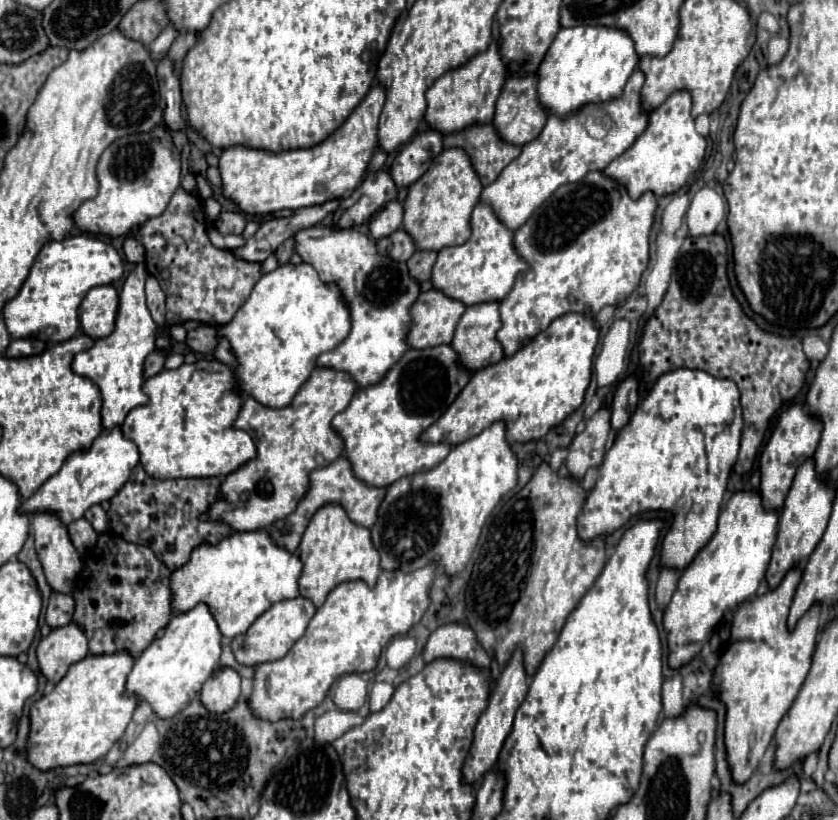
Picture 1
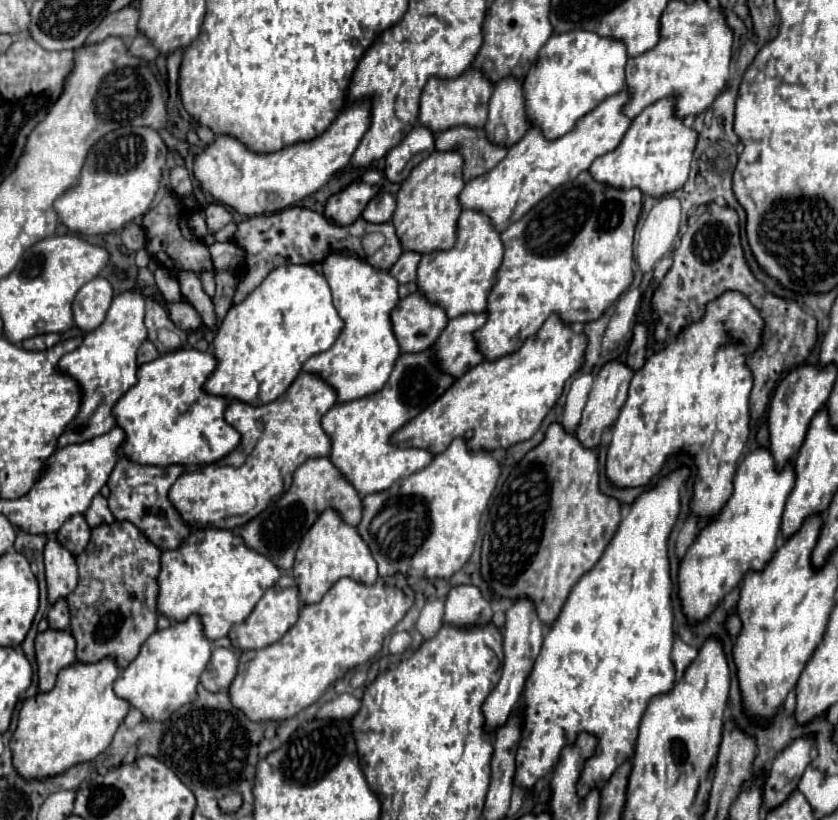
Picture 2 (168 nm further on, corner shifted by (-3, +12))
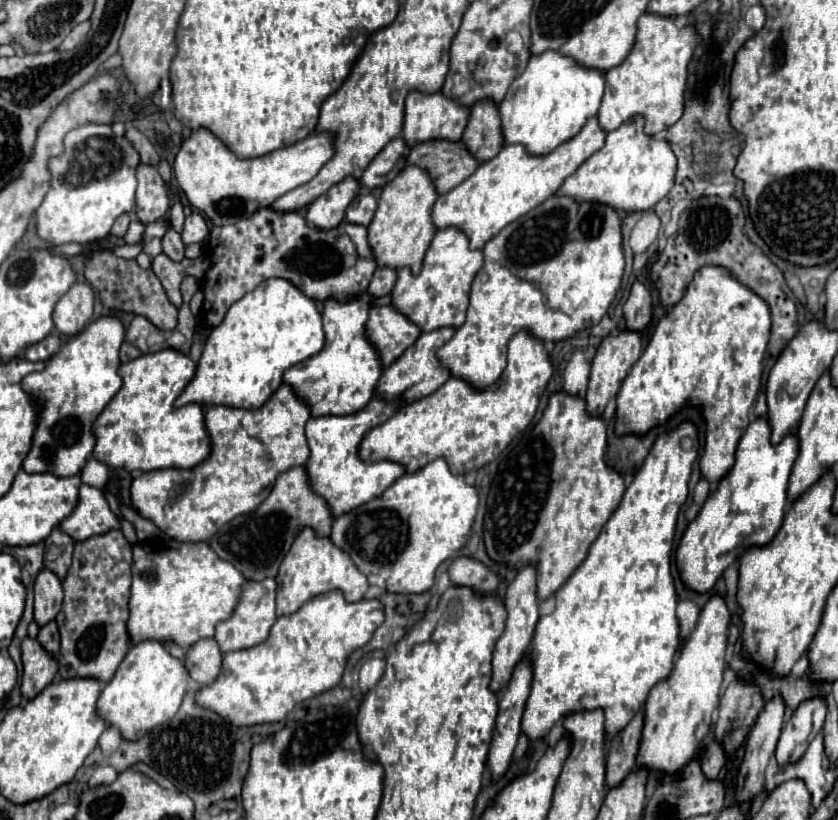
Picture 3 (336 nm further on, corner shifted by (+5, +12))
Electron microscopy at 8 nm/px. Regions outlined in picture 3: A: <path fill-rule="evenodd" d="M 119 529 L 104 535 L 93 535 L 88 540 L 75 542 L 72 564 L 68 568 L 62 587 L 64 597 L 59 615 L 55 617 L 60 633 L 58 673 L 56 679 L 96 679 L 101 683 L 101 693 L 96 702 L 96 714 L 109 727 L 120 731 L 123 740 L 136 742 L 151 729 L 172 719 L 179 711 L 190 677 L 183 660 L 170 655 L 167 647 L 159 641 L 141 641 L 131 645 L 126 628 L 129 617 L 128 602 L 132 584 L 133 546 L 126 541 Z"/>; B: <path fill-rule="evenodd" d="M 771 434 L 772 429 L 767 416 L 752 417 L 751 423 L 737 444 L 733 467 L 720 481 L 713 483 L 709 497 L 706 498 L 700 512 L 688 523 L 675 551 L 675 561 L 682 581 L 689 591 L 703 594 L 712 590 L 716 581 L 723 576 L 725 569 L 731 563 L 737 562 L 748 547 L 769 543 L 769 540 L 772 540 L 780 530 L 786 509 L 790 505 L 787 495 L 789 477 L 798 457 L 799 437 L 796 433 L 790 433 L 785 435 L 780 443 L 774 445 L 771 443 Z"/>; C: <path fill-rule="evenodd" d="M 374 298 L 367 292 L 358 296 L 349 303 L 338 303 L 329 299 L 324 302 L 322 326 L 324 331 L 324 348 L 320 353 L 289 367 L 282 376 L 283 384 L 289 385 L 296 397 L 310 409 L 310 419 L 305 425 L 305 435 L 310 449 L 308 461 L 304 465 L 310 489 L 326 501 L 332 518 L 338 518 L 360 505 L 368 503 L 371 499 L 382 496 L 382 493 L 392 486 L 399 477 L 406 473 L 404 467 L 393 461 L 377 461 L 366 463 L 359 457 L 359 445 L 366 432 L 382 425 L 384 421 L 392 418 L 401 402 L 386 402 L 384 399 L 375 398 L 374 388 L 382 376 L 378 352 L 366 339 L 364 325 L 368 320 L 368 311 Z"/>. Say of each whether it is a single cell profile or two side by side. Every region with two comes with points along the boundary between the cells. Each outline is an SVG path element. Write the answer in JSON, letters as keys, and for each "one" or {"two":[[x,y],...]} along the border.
{"A":{"two":[[131,645],[111,678],[102,687]]},"B":"one","C":{"two":[[374,398],[371,398],[352,414],[311,416]]}}

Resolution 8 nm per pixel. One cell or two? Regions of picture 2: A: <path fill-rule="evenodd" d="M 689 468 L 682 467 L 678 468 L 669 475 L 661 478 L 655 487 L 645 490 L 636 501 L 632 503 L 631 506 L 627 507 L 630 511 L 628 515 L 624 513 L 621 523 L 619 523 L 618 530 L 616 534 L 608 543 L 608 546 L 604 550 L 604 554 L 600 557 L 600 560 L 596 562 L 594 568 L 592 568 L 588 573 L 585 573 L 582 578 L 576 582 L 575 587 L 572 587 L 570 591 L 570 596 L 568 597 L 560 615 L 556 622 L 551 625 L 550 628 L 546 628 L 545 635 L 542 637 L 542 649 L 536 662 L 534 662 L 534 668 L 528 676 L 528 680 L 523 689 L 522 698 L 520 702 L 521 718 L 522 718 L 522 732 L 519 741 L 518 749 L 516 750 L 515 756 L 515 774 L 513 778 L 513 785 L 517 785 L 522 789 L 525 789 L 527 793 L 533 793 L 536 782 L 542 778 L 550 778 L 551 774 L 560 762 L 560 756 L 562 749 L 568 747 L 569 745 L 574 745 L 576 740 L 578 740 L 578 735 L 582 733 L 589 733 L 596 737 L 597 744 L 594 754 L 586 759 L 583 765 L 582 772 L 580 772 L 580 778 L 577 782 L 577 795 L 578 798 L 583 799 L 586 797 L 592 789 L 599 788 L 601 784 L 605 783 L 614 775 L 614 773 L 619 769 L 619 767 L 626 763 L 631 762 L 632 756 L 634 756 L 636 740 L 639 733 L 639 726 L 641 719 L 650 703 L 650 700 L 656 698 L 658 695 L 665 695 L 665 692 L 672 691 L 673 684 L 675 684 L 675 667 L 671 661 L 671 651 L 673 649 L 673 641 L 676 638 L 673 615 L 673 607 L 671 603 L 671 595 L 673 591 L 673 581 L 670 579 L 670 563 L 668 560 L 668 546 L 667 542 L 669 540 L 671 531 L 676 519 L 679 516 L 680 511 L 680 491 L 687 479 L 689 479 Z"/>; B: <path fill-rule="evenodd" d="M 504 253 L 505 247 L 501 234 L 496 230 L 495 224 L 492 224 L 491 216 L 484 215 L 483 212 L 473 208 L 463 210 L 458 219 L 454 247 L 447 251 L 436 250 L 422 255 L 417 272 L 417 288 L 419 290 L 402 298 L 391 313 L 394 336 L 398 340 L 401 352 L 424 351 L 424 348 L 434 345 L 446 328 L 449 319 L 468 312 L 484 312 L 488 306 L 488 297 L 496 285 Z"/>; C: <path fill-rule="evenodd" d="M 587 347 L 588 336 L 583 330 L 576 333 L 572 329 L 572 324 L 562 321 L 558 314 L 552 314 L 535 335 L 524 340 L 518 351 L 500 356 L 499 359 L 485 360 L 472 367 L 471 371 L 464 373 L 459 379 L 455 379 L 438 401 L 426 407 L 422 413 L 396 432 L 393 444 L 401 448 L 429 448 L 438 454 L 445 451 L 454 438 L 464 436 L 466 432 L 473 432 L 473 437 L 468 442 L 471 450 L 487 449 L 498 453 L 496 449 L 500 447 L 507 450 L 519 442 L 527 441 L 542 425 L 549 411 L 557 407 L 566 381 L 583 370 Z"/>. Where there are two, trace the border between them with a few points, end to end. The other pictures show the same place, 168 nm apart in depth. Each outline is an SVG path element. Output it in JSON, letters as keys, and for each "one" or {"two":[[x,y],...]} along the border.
{"A":"one","B":{"two":[[419,289],[431,302],[436,302],[449,318]]},"C":"one"}

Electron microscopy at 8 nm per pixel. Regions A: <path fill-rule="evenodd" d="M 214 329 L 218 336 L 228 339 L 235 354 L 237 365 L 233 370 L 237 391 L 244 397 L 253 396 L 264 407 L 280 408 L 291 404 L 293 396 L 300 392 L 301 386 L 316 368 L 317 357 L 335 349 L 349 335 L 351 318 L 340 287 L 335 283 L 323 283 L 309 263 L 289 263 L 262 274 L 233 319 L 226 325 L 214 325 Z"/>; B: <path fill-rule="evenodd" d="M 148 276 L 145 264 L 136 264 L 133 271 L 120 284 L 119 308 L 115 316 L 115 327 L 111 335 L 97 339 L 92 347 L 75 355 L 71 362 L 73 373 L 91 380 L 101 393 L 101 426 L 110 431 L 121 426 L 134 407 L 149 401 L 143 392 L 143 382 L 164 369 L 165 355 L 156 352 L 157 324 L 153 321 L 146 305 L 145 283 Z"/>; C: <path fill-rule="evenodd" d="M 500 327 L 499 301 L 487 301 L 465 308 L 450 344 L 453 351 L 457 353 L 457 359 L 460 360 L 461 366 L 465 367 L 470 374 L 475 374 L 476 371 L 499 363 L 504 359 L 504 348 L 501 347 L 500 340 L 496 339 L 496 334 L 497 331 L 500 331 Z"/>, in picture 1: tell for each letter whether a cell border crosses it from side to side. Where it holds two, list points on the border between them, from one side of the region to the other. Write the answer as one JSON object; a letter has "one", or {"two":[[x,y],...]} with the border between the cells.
{"A":"one","B":{"two":[[155,352],[153,351],[143,361],[144,378]]},"C":"one"}

